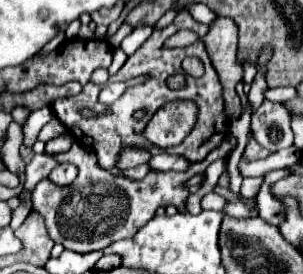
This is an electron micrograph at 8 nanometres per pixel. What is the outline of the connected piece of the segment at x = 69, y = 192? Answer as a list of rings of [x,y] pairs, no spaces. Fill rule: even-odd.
[[[228,135],[228,139],[224,139],[224,143],[216,147],[216,151],[212,151],[212,155],[204,159],[204,163],[190,163],[184,173],[150,171],[142,181],[132,181],[126,177],[116,177],[110,171],[102,169],[96,163],[96,153],[90,147],[84,147],[76,141],[68,153],[62,153],[56,157],[56,161],[68,161],[80,169],[74,183],[68,187],[60,187],[48,179],[40,181],[30,193],[32,205],[44,217],[48,235],[52,237],[54,243],[62,243],[66,249],[78,251],[78,253],[106,249],[114,241],[130,239],[132,235],[136,235],[136,231],[144,227],[148,219],[152,219],[154,211],[160,205],[164,207],[176,205],[178,211],[186,211],[184,201],[190,193],[186,187],[186,181],[198,173],[204,173],[212,161],[224,157],[234,145],[236,145],[236,139]]]

